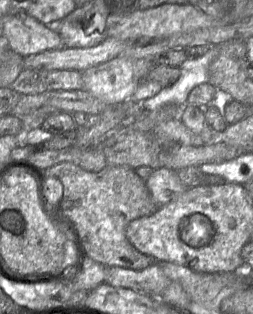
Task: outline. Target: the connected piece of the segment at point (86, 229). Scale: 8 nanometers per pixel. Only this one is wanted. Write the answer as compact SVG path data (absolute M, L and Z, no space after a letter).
M62 162L43 171L45 177L55 177L62 183L59 207L75 224L88 258L105 267L130 270L142 270L155 262L152 257L138 251L126 236L127 227L133 220L150 216L160 207L135 169L107 165L99 172L90 172L74 162Z

